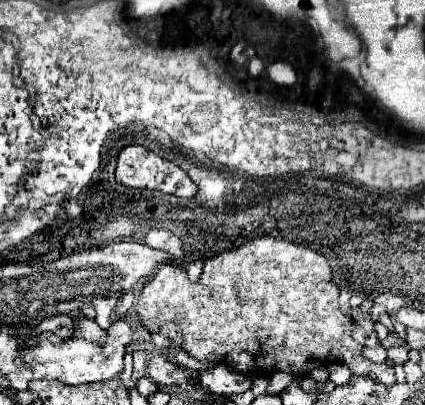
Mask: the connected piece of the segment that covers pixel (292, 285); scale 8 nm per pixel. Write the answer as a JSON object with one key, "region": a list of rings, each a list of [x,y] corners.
{"region":[[[261,237],[261,239],[255,239],[255,241],[251,241],[251,243],[245,243],[245,245],[237,247],[237,249],[233,249],[233,251],[225,251],[225,253],[219,253],[219,255],[207,259],[205,265],[203,265],[201,279],[199,279],[197,283],[191,283],[191,281],[189,281],[189,277],[187,277],[187,273],[185,273],[183,267],[181,267],[181,269],[169,267],[169,265],[159,267],[157,275],[141,289],[139,301],[137,301],[137,305],[135,305],[135,313],[141,317],[141,321],[143,321],[143,325],[145,325],[147,331],[161,333],[161,335],[165,335],[165,337],[177,341],[177,343],[181,345],[181,349],[183,349],[189,357],[193,357],[193,359],[197,359],[197,361],[207,361],[207,363],[213,363],[213,365],[221,363],[221,365],[225,365],[229,371],[239,373],[239,375],[257,377],[259,373],[261,373],[261,375],[273,375],[275,371],[281,371],[281,373],[295,375],[295,377],[299,379],[299,377],[303,377],[303,373],[307,375],[309,371],[313,371],[313,369],[317,369],[317,367],[327,367],[327,365],[331,365],[331,363],[345,363],[345,365],[351,369],[353,375],[375,375],[375,377],[377,377],[381,383],[385,383],[385,385],[393,383],[393,381],[395,381],[395,373],[393,373],[393,369],[391,369],[389,365],[385,365],[385,363],[373,363],[373,361],[369,361],[369,359],[363,357],[363,345],[357,343],[357,341],[353,339],[353,335],[351,335],[351,333],[357,329],[357,323],[355,323],[349,315],[345,315],[345,313],[339,309],[337,297],[339,297],[339,289],[337,289],[337,285],[331,281],[329,261],[327,261],[323,255],[315,253],[315,251],[309,249],[309,247],[297,245],[297,243],[279,241],[279,239],[273,239],[273,237]]]}

